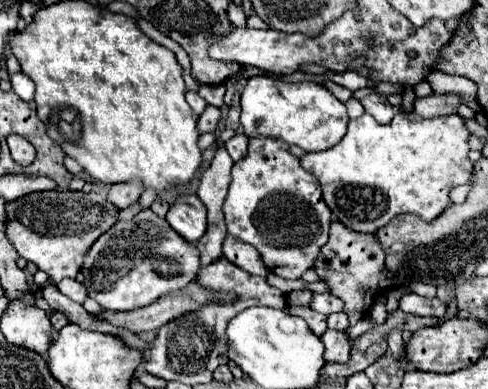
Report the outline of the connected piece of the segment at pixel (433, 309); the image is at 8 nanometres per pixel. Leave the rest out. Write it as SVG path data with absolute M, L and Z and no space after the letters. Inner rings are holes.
M413 292L401 296L399 310L409 312L409 314L417 314L417 316L435 316L439 320L445 316L445 304L439 298L423 298Z

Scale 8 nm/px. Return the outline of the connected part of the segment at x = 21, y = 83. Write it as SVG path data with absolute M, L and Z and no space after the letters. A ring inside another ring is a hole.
M23 72L19 74L11 74L11 84L13 84L13 92L17 96L21 96L25 102L33 102L35 96L35 84L29 76L25 76Z

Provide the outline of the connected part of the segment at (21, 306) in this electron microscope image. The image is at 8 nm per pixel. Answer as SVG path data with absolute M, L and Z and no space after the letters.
M11 300L1 316L1 322L3 334L9 342L35 350L41 356L47 354L47 348L53 340L53 326L45 310L27 306L23 300Z

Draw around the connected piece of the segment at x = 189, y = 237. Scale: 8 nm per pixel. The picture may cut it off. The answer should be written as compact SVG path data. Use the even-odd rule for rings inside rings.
M181 194L179 200L169 208L167 222L187 242L197 244L207 230L207 210L197 194Z

